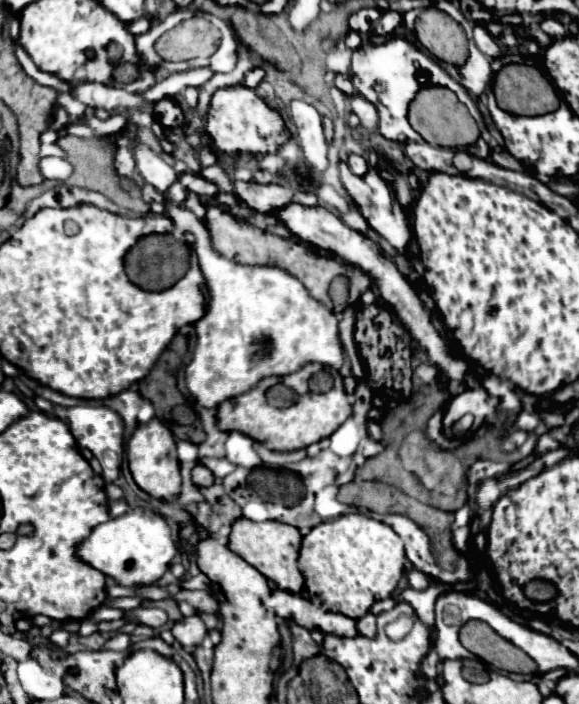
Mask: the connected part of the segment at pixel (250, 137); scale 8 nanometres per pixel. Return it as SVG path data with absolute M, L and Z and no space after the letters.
M243 84L221 88L213 94L203 128L211 138L211 146L229 156L273 154L289 140L289 130L285 128L279 112L269 108L253 88L247 88Z

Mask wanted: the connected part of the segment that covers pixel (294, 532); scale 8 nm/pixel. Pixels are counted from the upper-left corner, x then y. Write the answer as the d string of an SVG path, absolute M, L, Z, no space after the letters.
M237 518L233 524L233 530L229 534L227 542L229 550L239 554L245 562L255 566L263 576L267 576L271 582L275 582L281 590L287 592L301 592L303 588L303 574L297 568L297 556L301 546L301 534L295 526L283 524L283 522L253 522L247 518Z

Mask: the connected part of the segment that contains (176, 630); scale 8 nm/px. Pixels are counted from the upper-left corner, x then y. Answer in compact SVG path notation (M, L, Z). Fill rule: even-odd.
M189 616L189 618L183 618L183 620L175 622L171 632L183 648L195 648L207 636L207 628L205 628L205 624L199 616Z

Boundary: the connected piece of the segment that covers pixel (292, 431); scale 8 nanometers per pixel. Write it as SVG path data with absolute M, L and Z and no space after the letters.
M307 364L301 370L297 370L295 374L285 376L285 386L289 386L291 390L295 390L299 394L299 400L293 406L281 410L281 408L271 408L267 404L265 392L274 383L279 382L277 377L268 377L261 380L257 386L253 386L249 392L225 400L217 408L217 426L223 432L237 430L237 432L261 442L265 448L277 450L277 452L301 450L301 448L307 448L313 442L319 442L319 440L331 436L351 416L351 404L347 400L345 390L343 390L343 378L335 370L331 370L333 388L329 392L323 392L323 394L313 394L309 390L307 382L317 370L321 370L321 364Z

